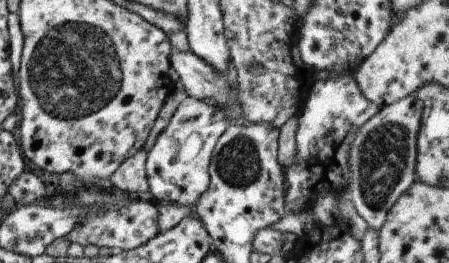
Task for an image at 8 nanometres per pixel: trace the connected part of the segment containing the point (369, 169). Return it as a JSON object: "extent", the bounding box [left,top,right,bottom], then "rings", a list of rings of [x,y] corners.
{"extent":[347,95,423,230],"rings":[[[409,95],[393,104],[384,106],[371,116],[355,134],[353,144],[349,144],[347,164],[351,168],[349,178],[348,196],[353,202],[357,212],[367,221],[373,230],[380,230],[389,214],[389,209],[418,178],[417,173],[417,135],[420,129],[421,116],[423,116],[423,103],[415,95]]]}

